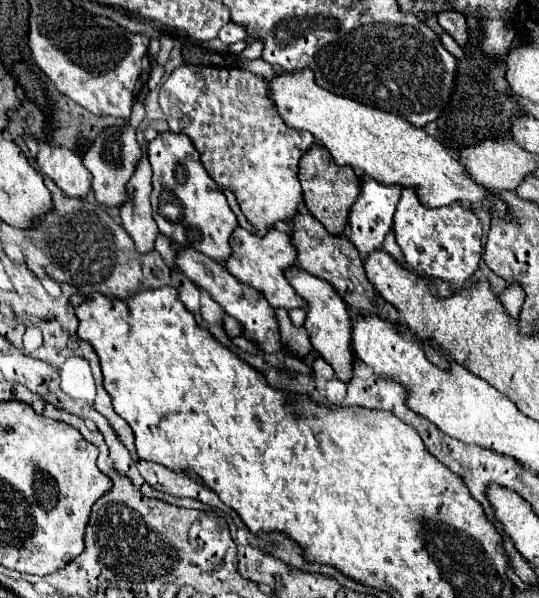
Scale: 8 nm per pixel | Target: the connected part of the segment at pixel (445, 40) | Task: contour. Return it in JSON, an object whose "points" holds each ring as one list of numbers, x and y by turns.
{"points":[[444,32,440,39,445,49,447,49,453,56,457,59,462,59,464,57,463,50,448,33]]}

